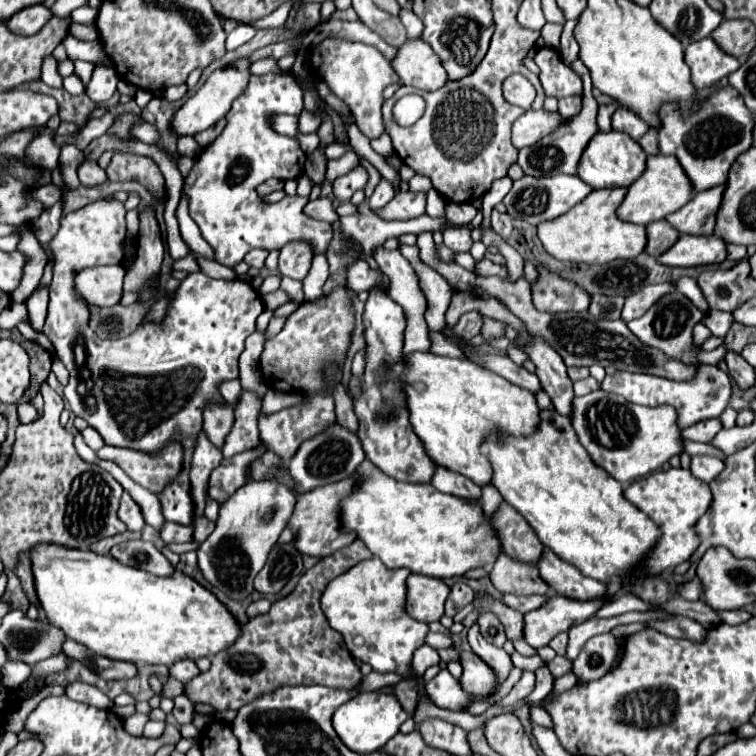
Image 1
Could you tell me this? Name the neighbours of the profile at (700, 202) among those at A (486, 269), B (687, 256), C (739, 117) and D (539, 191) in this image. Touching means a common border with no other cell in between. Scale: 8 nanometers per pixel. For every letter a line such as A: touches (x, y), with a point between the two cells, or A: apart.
A: apart
B: touches (696, 236)
C: touches (708, 189)
D: apart

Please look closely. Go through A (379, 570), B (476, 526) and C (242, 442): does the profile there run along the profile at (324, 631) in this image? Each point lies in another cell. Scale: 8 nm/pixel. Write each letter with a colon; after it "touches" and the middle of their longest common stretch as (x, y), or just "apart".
A: touches (323, 610)
B: touches (366, 545)
C: apart

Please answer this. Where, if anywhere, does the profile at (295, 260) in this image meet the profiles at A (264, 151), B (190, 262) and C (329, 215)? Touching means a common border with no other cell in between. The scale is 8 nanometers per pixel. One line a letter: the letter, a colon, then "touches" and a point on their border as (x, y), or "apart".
A: touches (297, 242)
B: apart
C: apart

